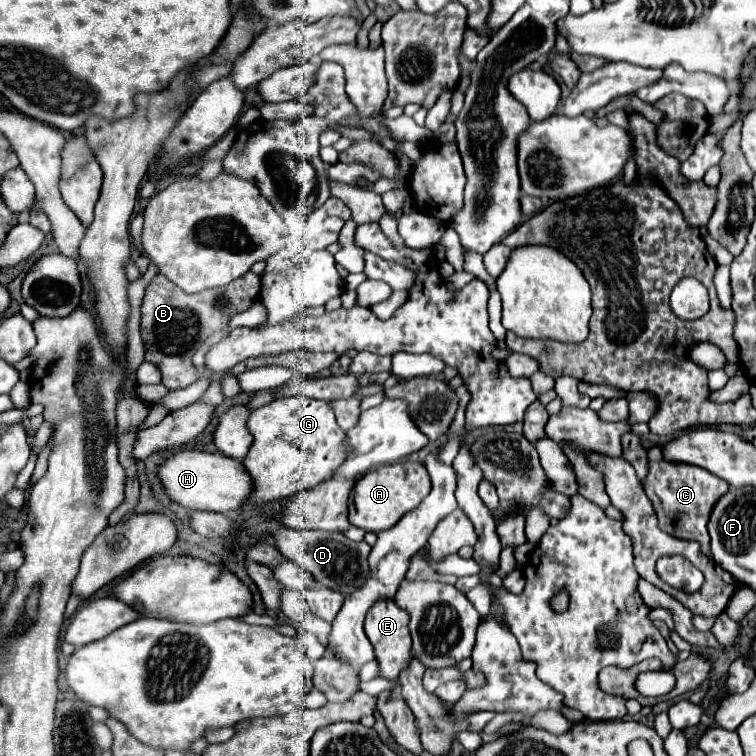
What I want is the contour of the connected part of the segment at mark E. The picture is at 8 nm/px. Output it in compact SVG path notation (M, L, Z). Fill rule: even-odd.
M393 598L377 600L365 616L365 634L375 648L375 656L379 660L381 676L389 680L397 680L401 668L411 660L411 636L409 636L409 614L395 604Z

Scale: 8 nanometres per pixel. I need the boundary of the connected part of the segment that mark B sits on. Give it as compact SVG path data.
M253 272L243 274L225 288L213 288L199 294L185 294L161 274L153 278L141 306L141 336L145 342L145 360L153 362L161 370L161 382L169 390L185 388L199 378L199 370L193 368L191 356L187 356L187 336L191 336L191 332L211 332L211 312L247 310L259 298L259 290L261 278Z

